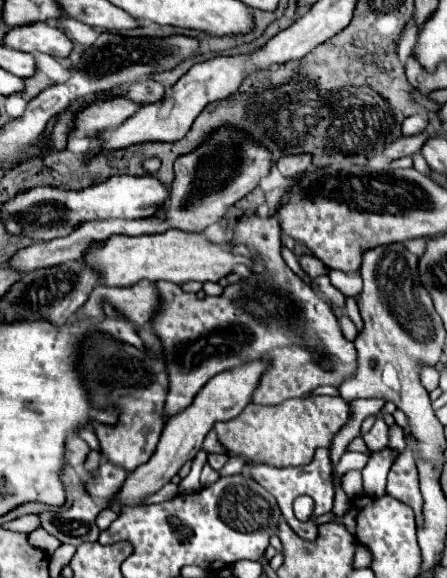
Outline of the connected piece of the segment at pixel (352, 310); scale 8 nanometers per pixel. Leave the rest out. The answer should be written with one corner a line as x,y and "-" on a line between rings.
351,297
346,298
345,308
347,315
354,322
357,331
360,332
363,328
363,320
360,316
356,301

